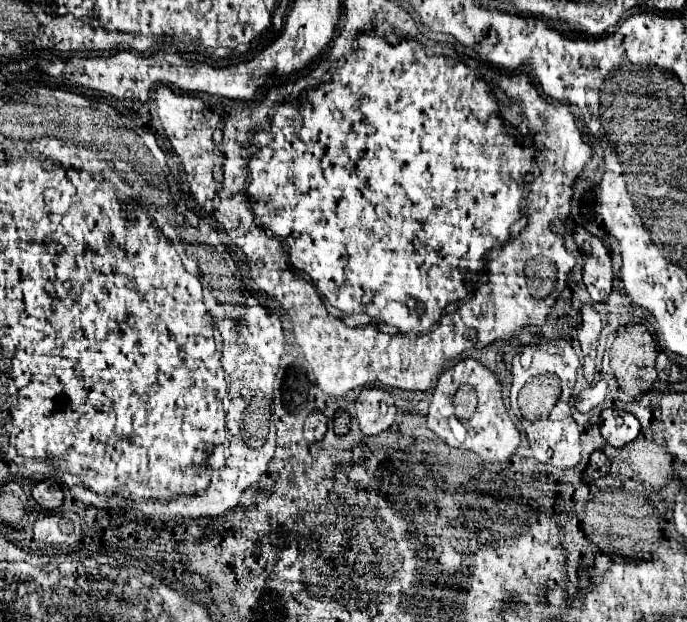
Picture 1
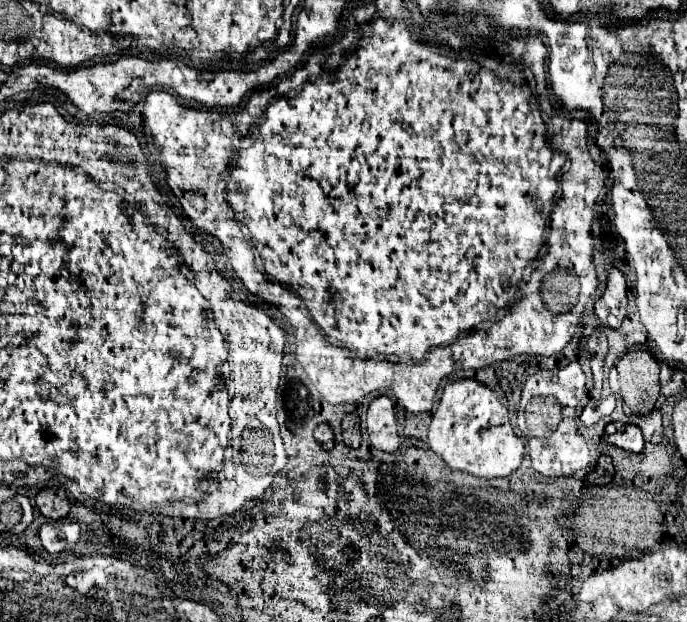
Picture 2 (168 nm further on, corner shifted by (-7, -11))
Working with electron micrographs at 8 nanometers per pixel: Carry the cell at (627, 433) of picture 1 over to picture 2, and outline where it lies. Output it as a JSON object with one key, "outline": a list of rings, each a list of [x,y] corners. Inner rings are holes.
{"outline":[[[614,422],[616,430],[612,434],[606,434],[606,440],[622,450],[628,450],[628,452],[642,452],[644,450],[644,438],[642,438],[642,432],[638,426],[634,424],[620,424],[620,422]]]}

